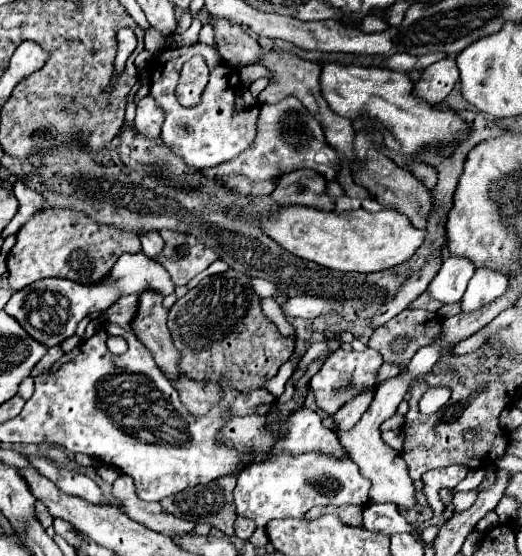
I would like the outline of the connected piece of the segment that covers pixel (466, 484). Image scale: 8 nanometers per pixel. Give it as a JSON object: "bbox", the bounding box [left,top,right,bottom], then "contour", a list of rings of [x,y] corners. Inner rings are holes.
{"bbox":[450,470,484,496],"contour":[[[468,470],[468,476],[466,476],[462,482],[458,482],[458,486],[454,486],[454,488],[450,490],[450,494],[454,496],[454,494],[460,492],[460,490],[472,490],[472,488],[478,488],[482,480],[484,480],[484,470]]]}

